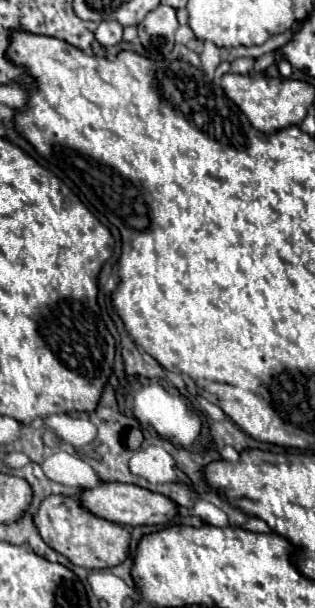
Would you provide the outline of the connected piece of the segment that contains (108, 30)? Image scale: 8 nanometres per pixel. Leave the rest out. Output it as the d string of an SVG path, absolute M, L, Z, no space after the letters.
M102 21L96 29L96 39L102 47L114 47L122 41L122 25L116 21Z

